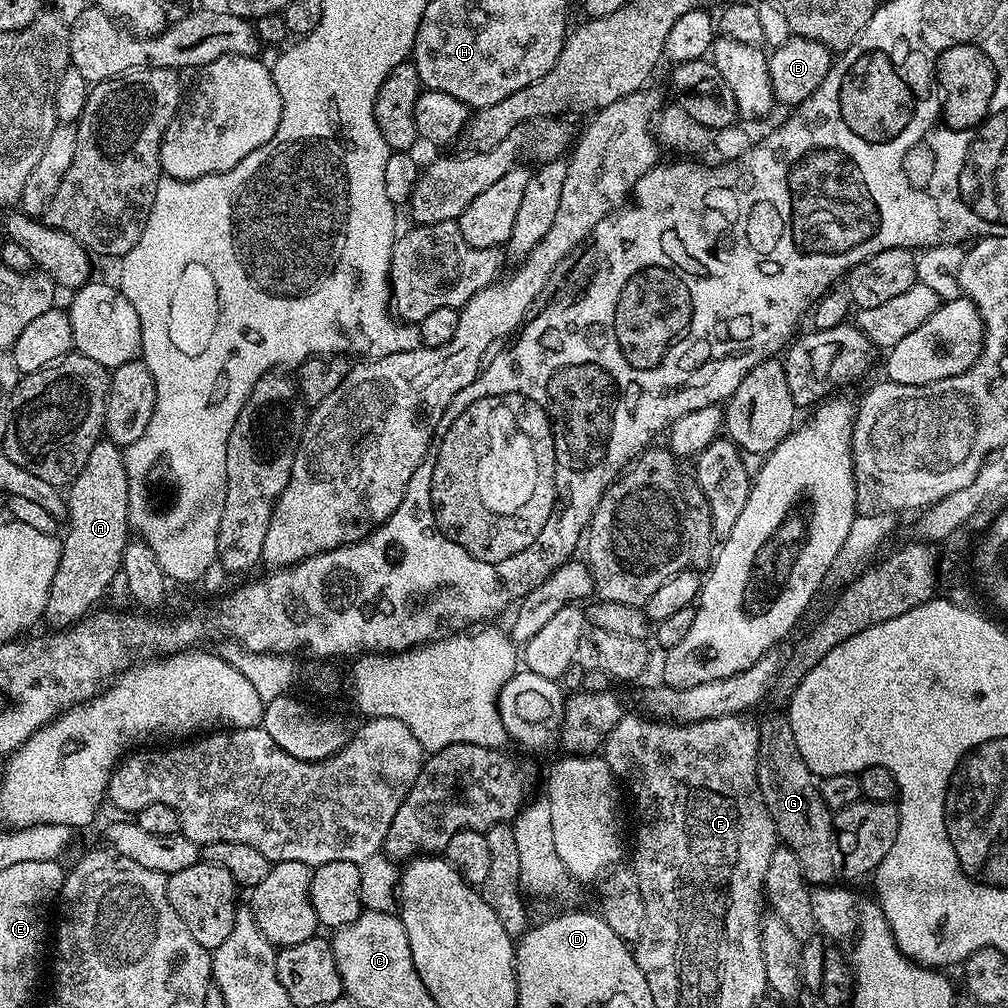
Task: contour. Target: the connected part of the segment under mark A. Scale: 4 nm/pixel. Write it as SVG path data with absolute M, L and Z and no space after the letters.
M101 438L90 450L82 474L67 489L67 524L68 537L62 540L60 561L54 570L54 582L50 582L42 617L52 630L67 630L89 615L121 571L124 548L130 539L128 479L122 448L107 438Z

